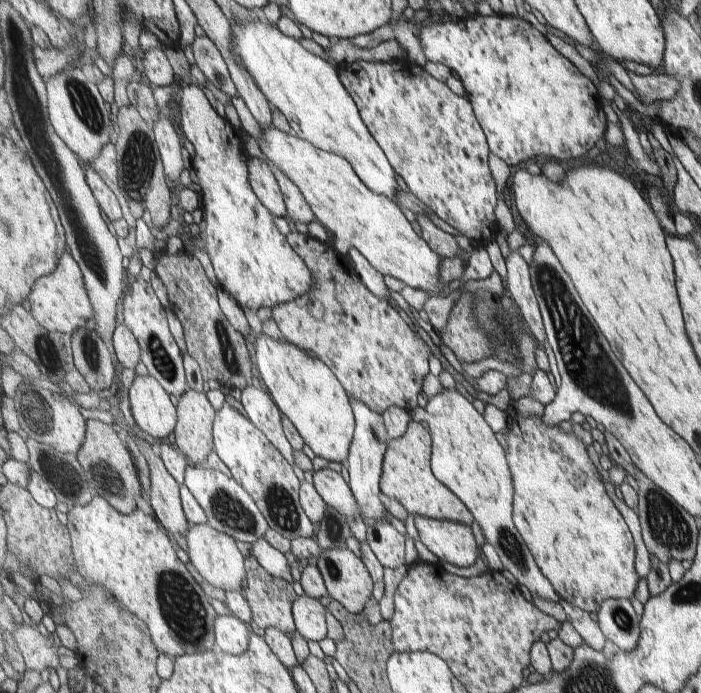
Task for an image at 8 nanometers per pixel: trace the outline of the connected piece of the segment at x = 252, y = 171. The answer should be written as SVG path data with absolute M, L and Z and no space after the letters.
M248 157L249 180L259 200L274 214L288 219L288 208L273 168L265 160Z

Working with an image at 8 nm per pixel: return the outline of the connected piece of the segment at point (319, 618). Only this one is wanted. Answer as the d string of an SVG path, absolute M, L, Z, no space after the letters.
M307 594L299 597L294 604L296 630L307 640L321 642L329 637L328 610L318 599Z

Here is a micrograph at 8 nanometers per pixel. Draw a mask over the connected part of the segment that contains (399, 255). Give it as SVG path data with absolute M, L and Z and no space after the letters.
M271 125L264 129L260 126L260 130L262 132L259 141L261 152L271 163L278 165L299 187L311 205L316 218L334 237L333 244L336 251L346 256L349 254L349 249L355 249L382 275L394 276L410 287L433 292L443 288L444 285L440 283L440 264L443 259L429 246L423 236L415 234L413 224L405 218L399 205L393 199L371 190L346 158L319 149L318 146L302 139L295 132L287 134Z

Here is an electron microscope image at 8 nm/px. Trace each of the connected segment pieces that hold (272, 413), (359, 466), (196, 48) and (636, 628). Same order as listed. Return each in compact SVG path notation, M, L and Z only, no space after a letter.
M249 385L245 390L242 390L240 402L253 424L269 437L269 440L281 451L281 454L284 454L289 462L293 463L295 462L293 445L285 434L282 421L284 415L272 394L266 391L268 390L263 386L257 388L257 386Z
M351 398L352 407L356 414L356 433L348 458L349 484L356 496L356 501L361 506L361 512L371 520L381 521L386 517L386 499L380 482L384 471L384 458L389 446L388 430L384 421L384 413L378 413L357 398Z
M209 36L195 38L192 50L194 58L191 60L197 64L204 76L224 94L238 96L239 91L219 47Z
M608 598L597 613L598 623L605 636L621 650L635 650L642 631L640 617L637 616L632 599Z

